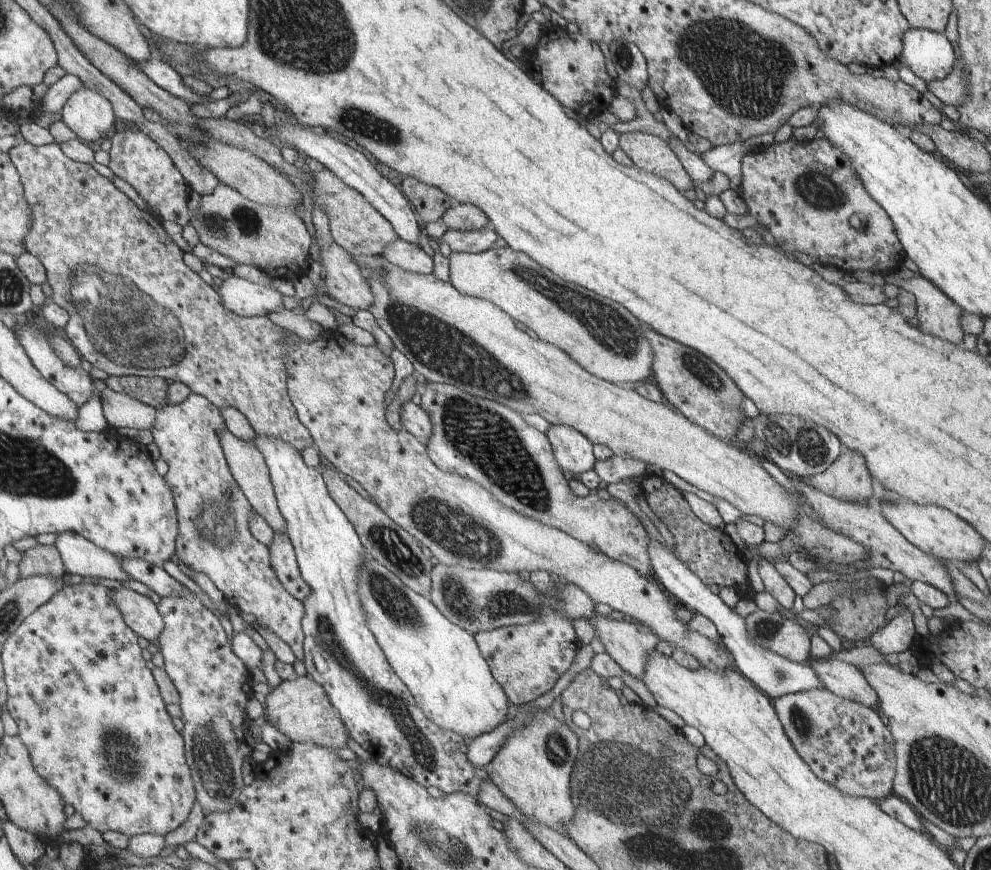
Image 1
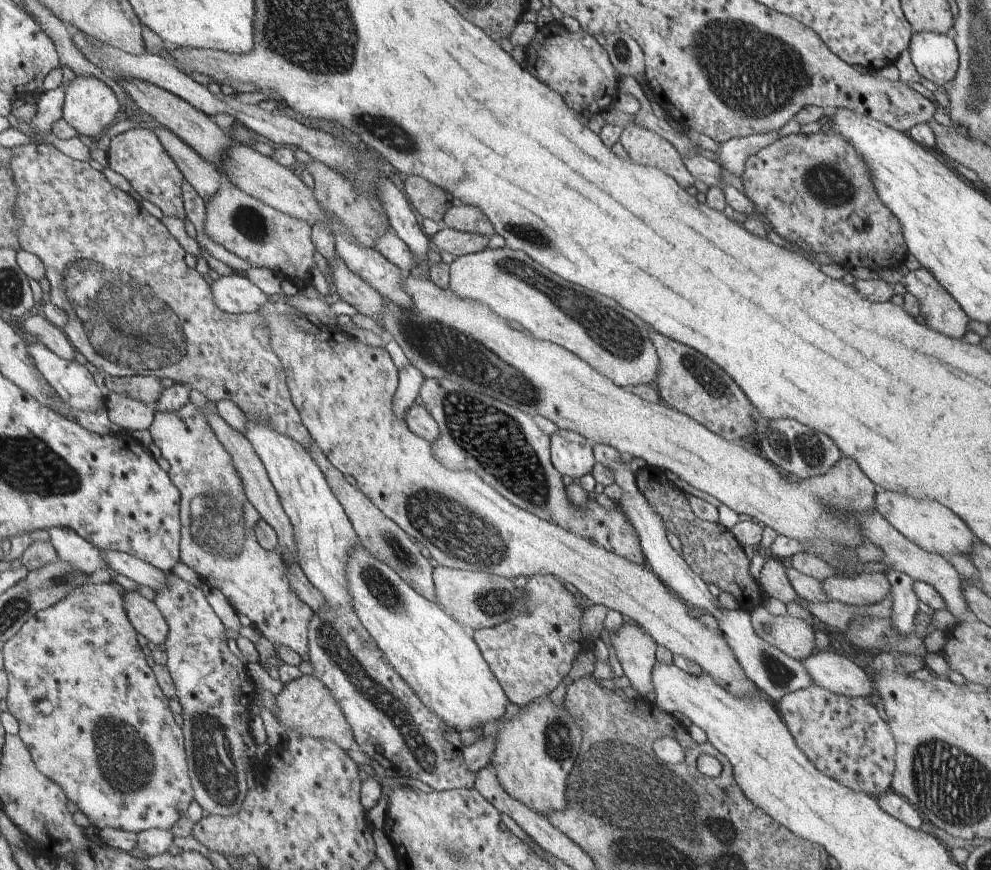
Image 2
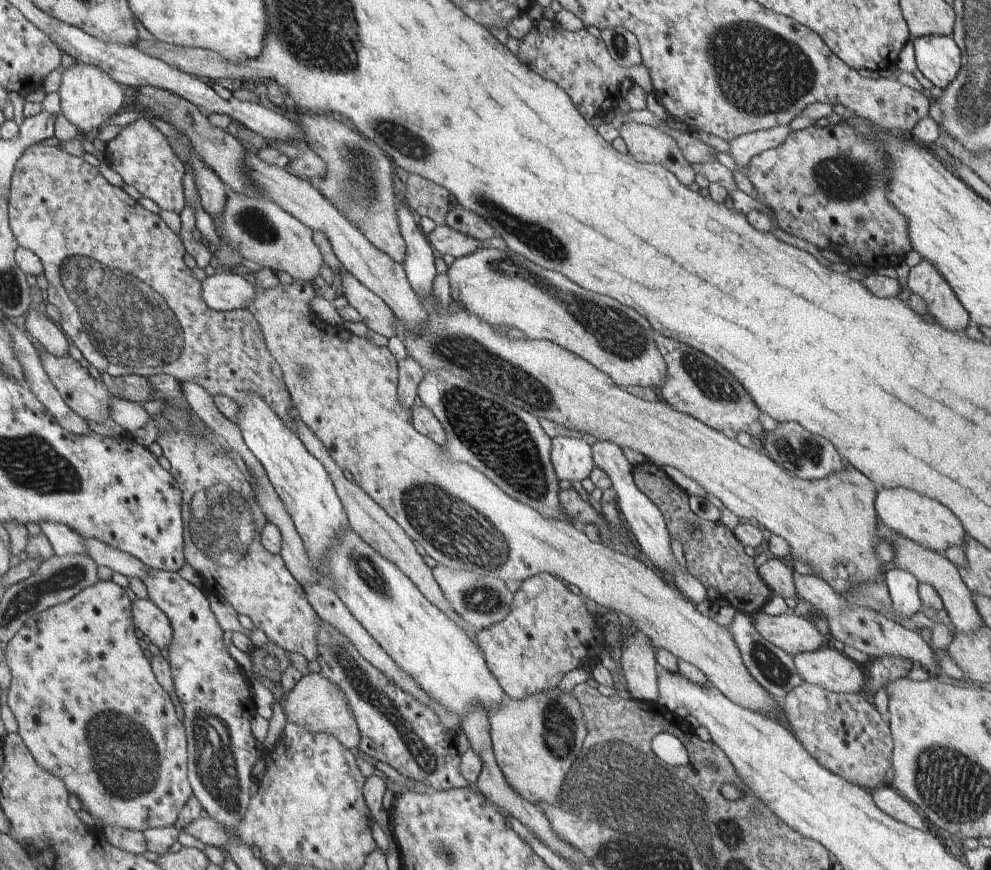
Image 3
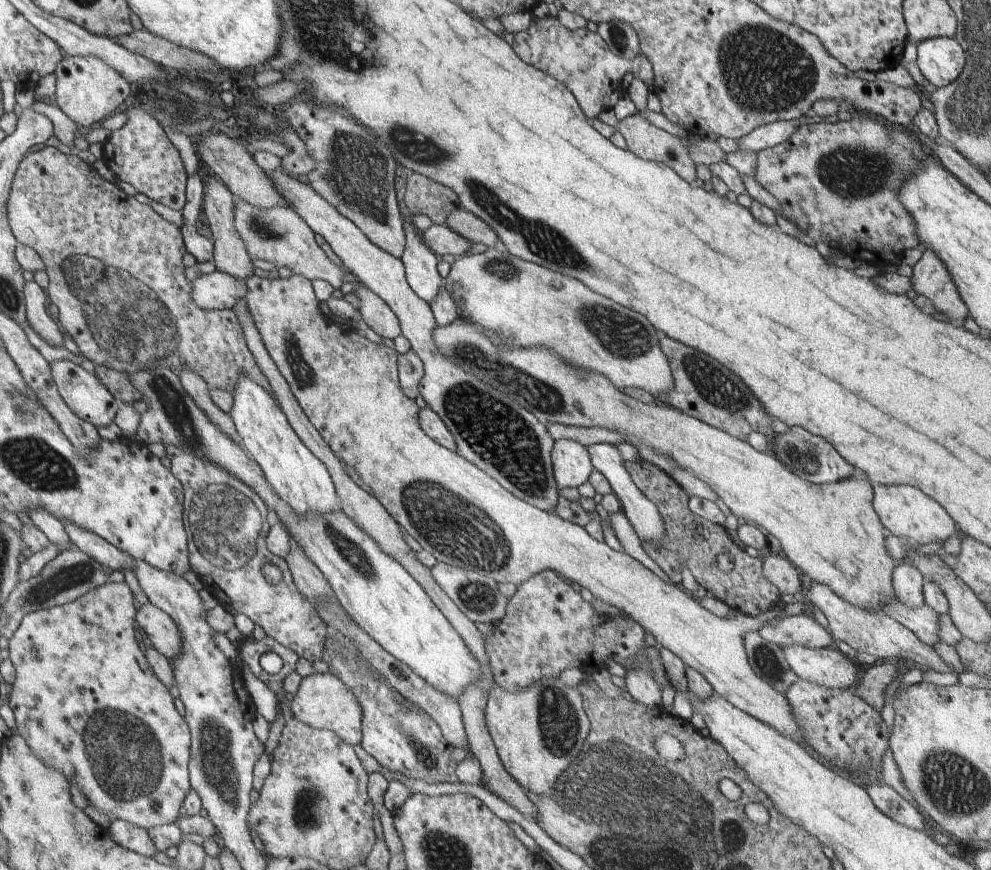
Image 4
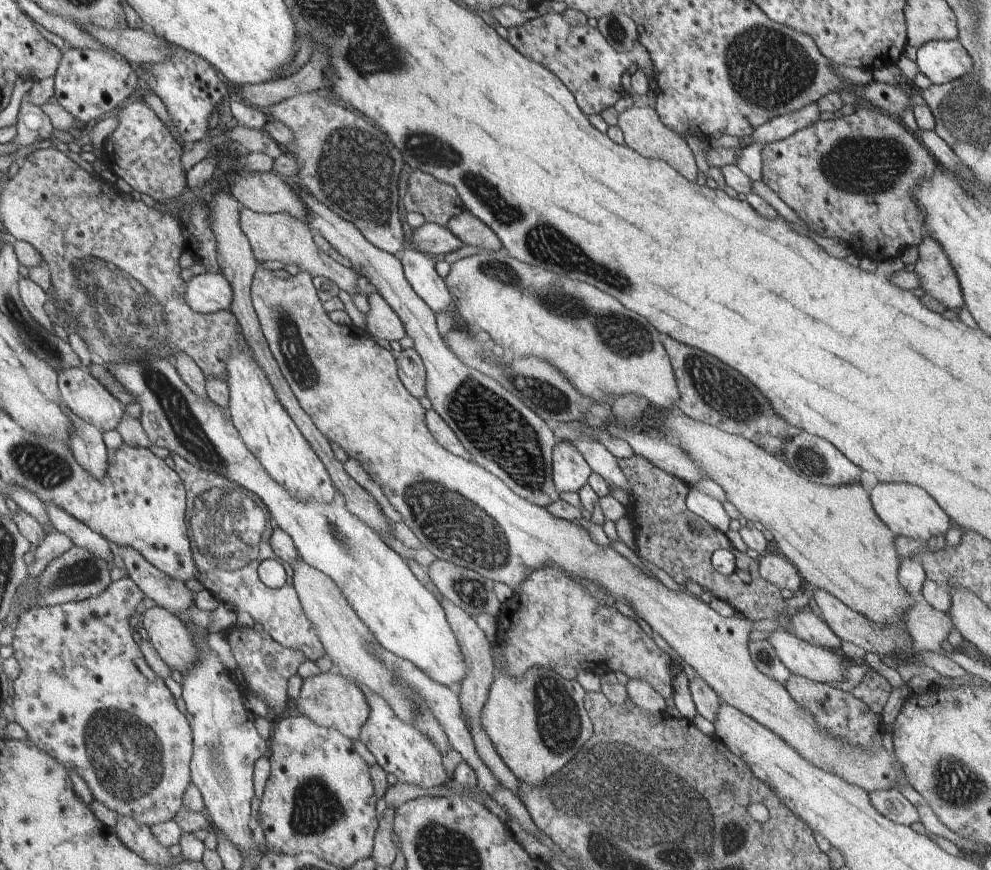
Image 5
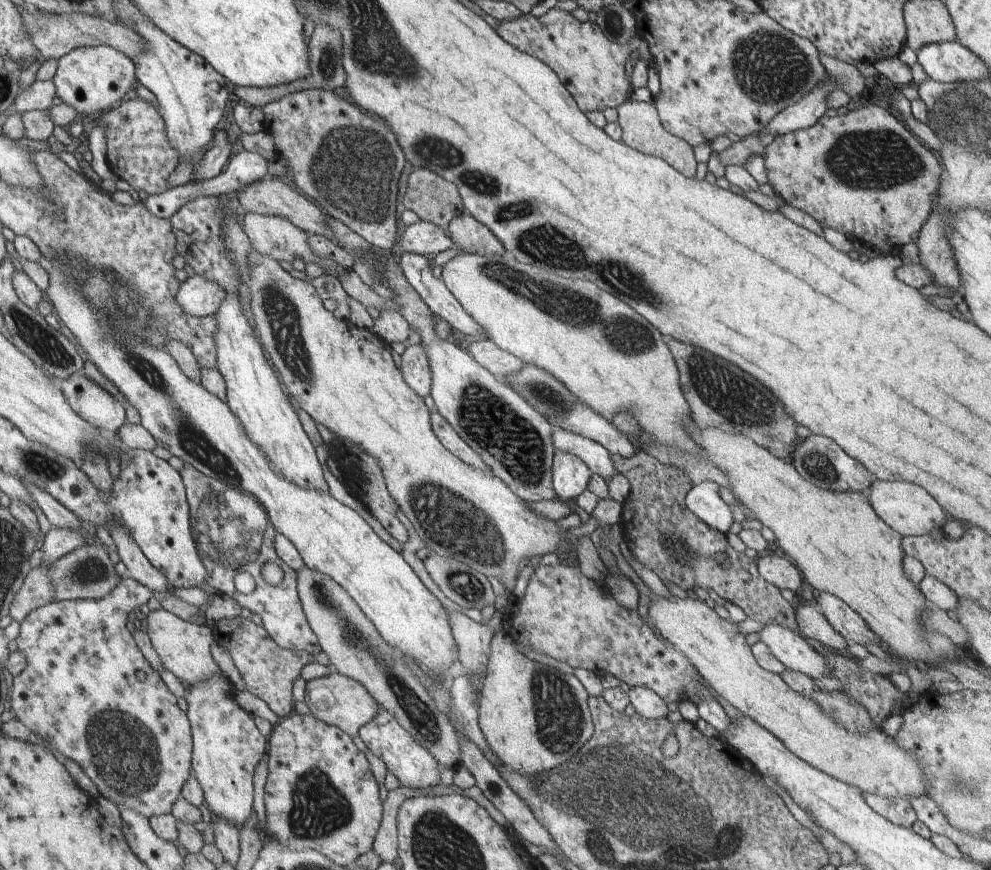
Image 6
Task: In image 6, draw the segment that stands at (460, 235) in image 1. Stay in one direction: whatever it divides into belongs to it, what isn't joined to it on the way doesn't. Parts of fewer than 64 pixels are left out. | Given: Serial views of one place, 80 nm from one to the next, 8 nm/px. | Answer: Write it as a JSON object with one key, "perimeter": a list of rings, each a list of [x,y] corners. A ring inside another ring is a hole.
{"perimeter":[[[422,220],[406,227],[402,240],[399,240],[399,247],[402,247],[403,252],[424,256],[448,253],[452,248],[459,248],[448,232],[434,223]]]}

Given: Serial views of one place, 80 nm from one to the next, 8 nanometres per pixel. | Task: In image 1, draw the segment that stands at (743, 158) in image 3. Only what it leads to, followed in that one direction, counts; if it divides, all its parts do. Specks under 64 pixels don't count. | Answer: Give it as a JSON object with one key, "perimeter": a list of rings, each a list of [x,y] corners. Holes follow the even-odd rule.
{"perimeter":[[[745,142],[715,146],[700,155],[700,158],[714,173],[722,173],[730,178],[730,188],[738,190],[740,186],[741,160],[748,154]]]}

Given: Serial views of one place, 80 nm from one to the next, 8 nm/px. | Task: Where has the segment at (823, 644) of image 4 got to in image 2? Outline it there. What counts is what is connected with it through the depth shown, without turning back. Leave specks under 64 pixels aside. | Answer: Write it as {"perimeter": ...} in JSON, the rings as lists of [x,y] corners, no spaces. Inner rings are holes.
{"perimeter":[[[762,605],[751,613],[751,623],[756,634],[769,645],[781,650],[797,661],[803,661],[816,650],[814,636],[816,625],[788,615],[774,615]]]}

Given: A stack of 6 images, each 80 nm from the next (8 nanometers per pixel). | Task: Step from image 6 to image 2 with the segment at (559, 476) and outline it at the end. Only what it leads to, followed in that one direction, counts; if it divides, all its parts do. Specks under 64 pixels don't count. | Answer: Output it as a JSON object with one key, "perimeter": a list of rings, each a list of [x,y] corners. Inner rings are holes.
{"perimeter":[[[559,429],[550,438],[551,461],[562,476],[580,478],[593,470],[593,447],[581,434]]]}

